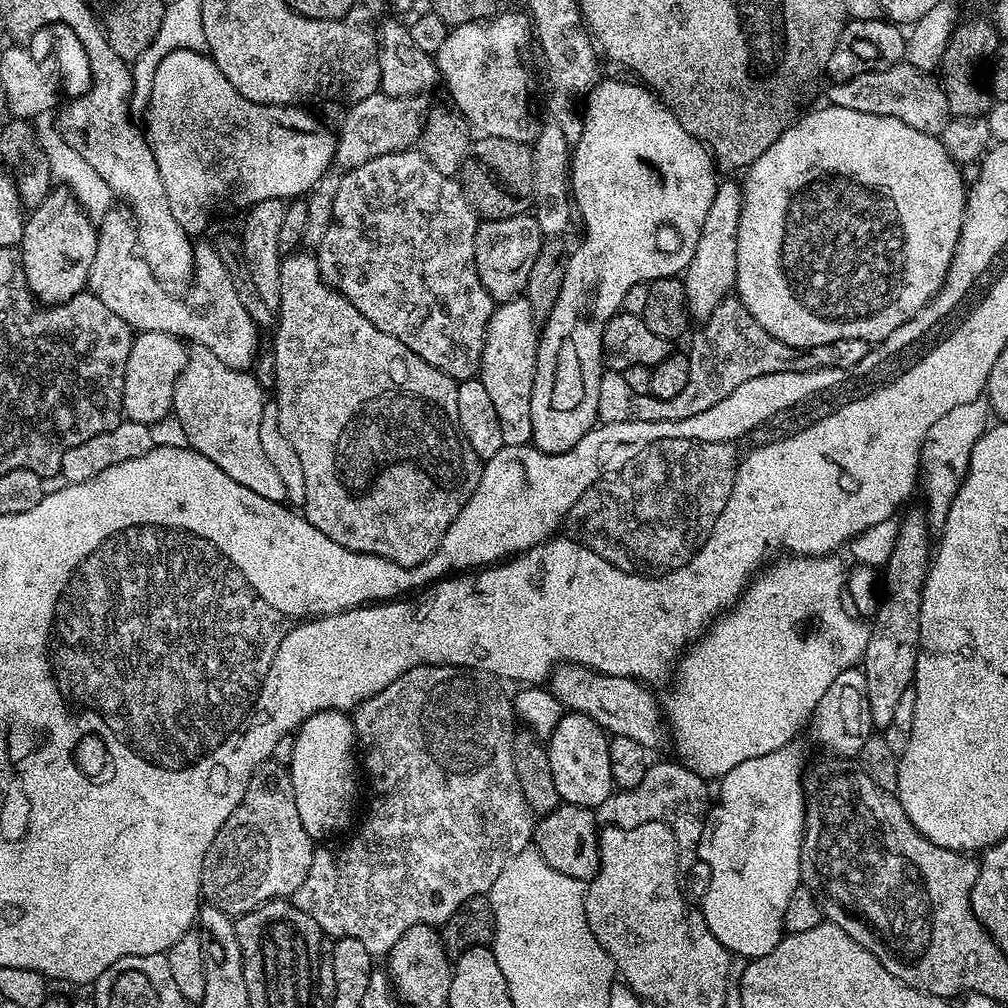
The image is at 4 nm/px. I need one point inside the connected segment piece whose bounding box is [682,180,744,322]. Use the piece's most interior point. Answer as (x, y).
(710, 277)

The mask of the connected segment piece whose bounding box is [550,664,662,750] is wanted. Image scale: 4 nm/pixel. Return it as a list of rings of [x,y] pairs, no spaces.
[[[568,664],[553,671],[550,684],[553,684],[551,687],[558,693],[565,709],[594,718],[598,726],[612,736],[634,738],[634,742],[649,750],[655,750],[659,746],[662,704],[652,697],[653,689],[641,681],[634,680],[631,676],[602,674],[581,664]]]

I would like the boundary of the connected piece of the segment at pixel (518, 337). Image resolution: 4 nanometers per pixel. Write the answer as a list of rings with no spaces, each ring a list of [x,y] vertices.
[[[509,298],[493,307],[484,339],[478,379],[490,393],[494,411],[498,413],[498,422],[502,422],[502,438],[509,448],[525,447],[532,439],[530,398],[534,390],[538,345],[538,317],[528,299]]]

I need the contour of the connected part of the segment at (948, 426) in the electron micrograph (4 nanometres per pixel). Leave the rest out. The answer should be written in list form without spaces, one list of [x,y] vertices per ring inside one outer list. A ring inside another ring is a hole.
[[[981,398],[974,402],[966,402],[962,406],[954,406],[954,410],[950,410],[946,414],[942,414],[942,418],[938,418],[938,422],[934,422],[934,426],[930,426],[930,430],[926,434],[922,449],[922,492],[924,488],[924,496],[928,499],[928,512],[936,519],[936,522],[943,522],[948,517],[948,511],[958,494],[960,484],[964,481],[964,475],[968,473],[970,454],[974,450],[978,438],[983,436],[989,427],[988,416],[990,417],[990,405],[987,399]]]

